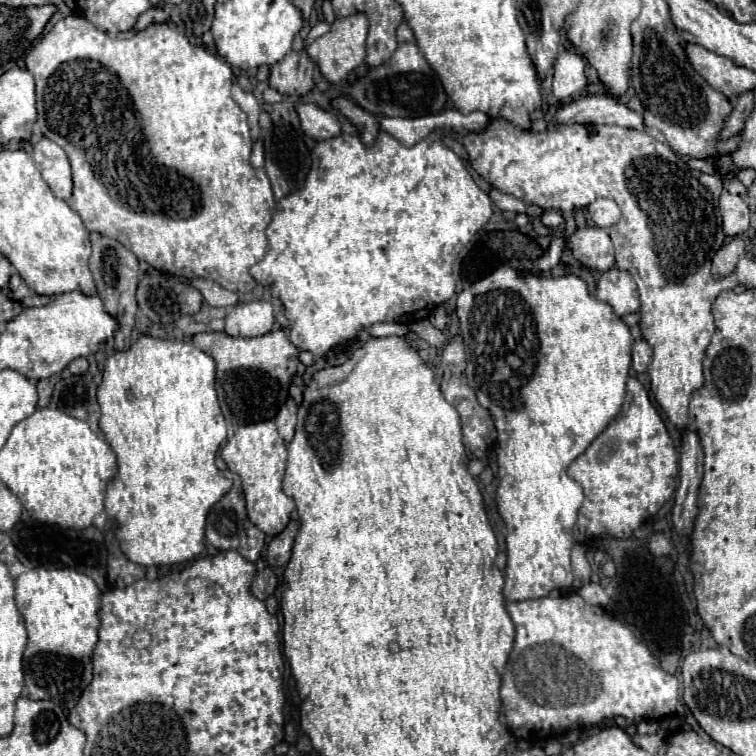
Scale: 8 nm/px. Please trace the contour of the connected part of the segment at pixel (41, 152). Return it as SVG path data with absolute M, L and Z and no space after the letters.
M42 137L34 145L32 155L36 165L42 171L44 181L54 191L54 195L68 201L72 195L72 173L70 173L70 161L64 149L58 143Z

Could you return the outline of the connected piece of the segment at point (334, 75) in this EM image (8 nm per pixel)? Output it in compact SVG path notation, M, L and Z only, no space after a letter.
M358 13L358 15L350 15L346 19L336 19L330 27L330 31L326 35L322 35L320 39L316 39L306 51L310 55L310 59L318 65L322 77L330 83L336 85L340 81L346 81L348 75L358 69L364 63L364 55L366 55L366 33L368 33L368 21L366 15Z

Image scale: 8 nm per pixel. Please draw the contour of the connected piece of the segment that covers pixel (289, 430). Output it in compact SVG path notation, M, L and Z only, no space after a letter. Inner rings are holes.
M286 399L286 403L280 407L280 411L274 417L274 423L280 431L280 435L284 437L284 441L288 443L294 435L294 425L296 425L296 403L294 399Z

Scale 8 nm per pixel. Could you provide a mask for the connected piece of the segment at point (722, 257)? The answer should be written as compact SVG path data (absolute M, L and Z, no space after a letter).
M734 237L730 243L722 245L716 251L716 255L712 257L712 275L724 277L724 275L732 273L740 255L744 255L744 241L742 241L742 237Z

